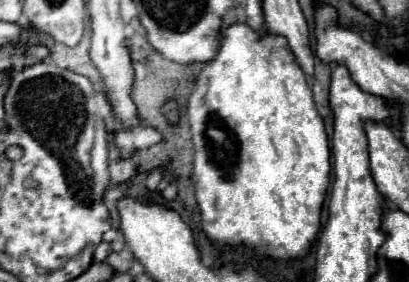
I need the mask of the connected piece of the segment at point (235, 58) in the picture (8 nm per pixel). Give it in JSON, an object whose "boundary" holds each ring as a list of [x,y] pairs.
{"boundary":[[[230,25],[224,31],[224,39],[222,39],[216,59],[208,61],[204,69],[200,71],[200,75],[196,77],[194,91],[188,101],[188,119],[190,119],[194,149],[198,151],[200,157],[210,157],[210,159],[194,159],[196,203],[200,209],[202,231],[206,233],[206,237],[214,245],[246,245],[254,249],[254,253],[276,259],[276,261],[304,259],[320,231],[320,211],[322,211],[322,203],[326,199],[326,189],[330,183],[330,149],[328,149],[328,135],[324,131],[324,121],[316,111],[308,79],[304,77],[302,69],[296,65],[296,59],[292,57],[292,53],[288,53],[284,37],[272,37],[270,33],[258,35],[248,25]]]}

